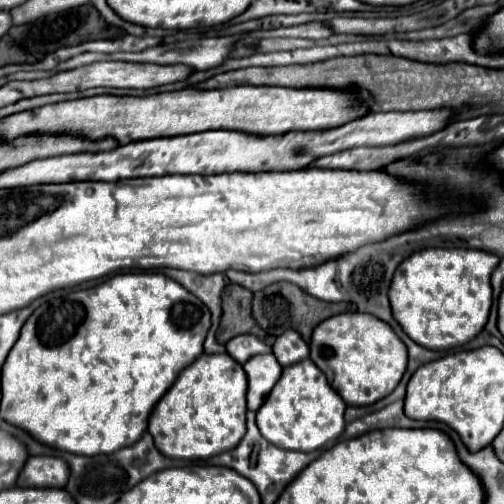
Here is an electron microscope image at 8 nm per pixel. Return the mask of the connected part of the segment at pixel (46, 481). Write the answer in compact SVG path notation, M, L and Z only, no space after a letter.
M31 456L23 466L17 486L21 488L63 488L67 484L67 462L59 456Z

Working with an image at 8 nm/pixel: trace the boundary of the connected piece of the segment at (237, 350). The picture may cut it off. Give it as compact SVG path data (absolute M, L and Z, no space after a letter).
M241 334L241 336L235 336L233 340L227 342L227 352L239 364L245 364L249 358L253 358L257 354L271 352L271 348L265 342L261 342L257 336L253 336L253 334Z

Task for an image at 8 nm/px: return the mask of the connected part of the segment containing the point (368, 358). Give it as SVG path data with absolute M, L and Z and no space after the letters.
M343 312L327 318L313 330L309 348L309 358L327 376L329 384L347 406L367 406L385 398L395 390L407 368L405 344L387 322L371 314Z

